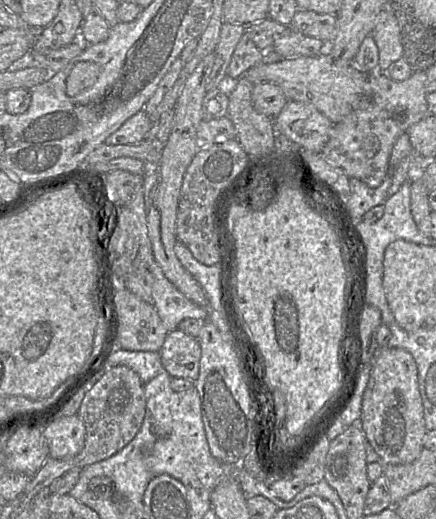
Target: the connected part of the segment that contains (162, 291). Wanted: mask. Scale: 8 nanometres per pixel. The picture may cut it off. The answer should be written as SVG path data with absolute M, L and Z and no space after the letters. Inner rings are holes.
M156 260L152 265L152 275L154 307L168 332L177 329L178 324L186 318L207 318L207 311L186 298L166 278Z

